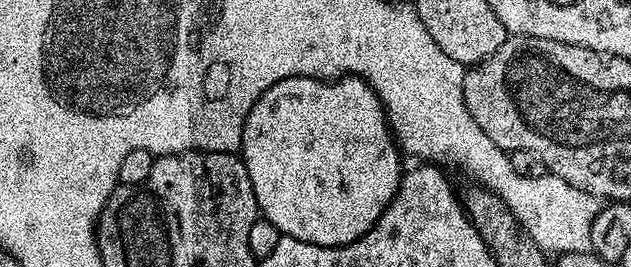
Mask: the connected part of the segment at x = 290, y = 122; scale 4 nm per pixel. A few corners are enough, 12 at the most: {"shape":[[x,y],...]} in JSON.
{"shape":[[291,76],[239,155],[259,215],[314,246],[365,236],[402,153],[358,76]]}

